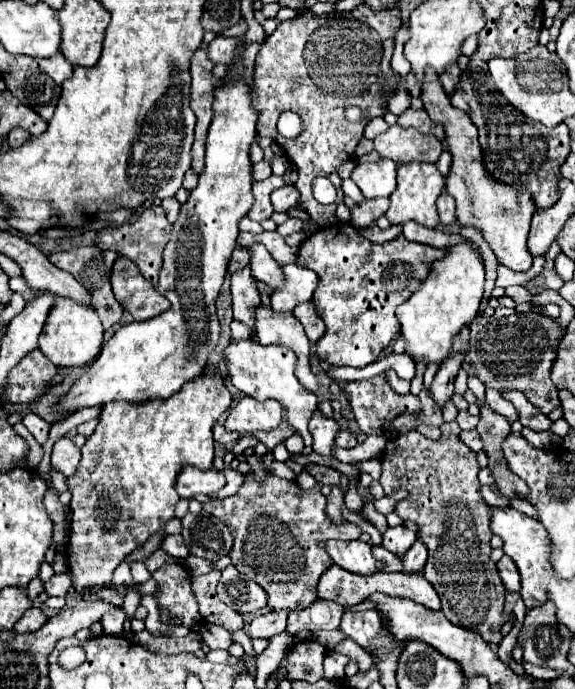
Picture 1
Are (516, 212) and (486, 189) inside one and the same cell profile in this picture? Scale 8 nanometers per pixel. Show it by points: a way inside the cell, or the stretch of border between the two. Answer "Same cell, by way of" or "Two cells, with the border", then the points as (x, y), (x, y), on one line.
Same cell, by way of (502, 199)

